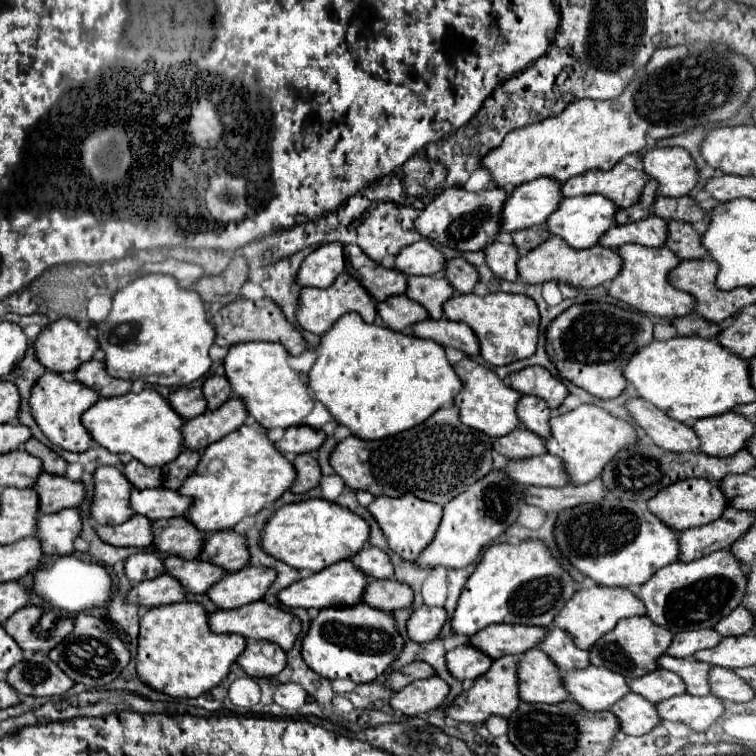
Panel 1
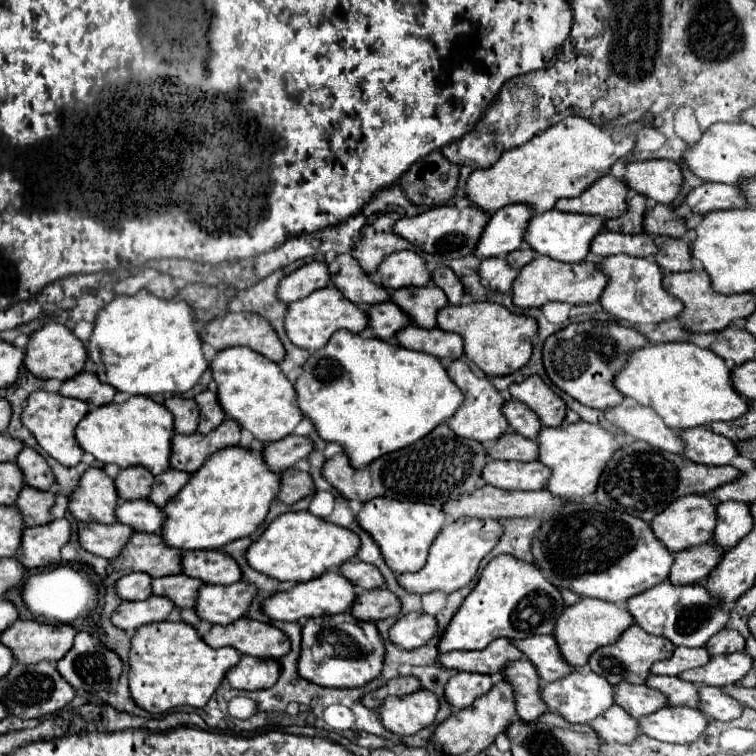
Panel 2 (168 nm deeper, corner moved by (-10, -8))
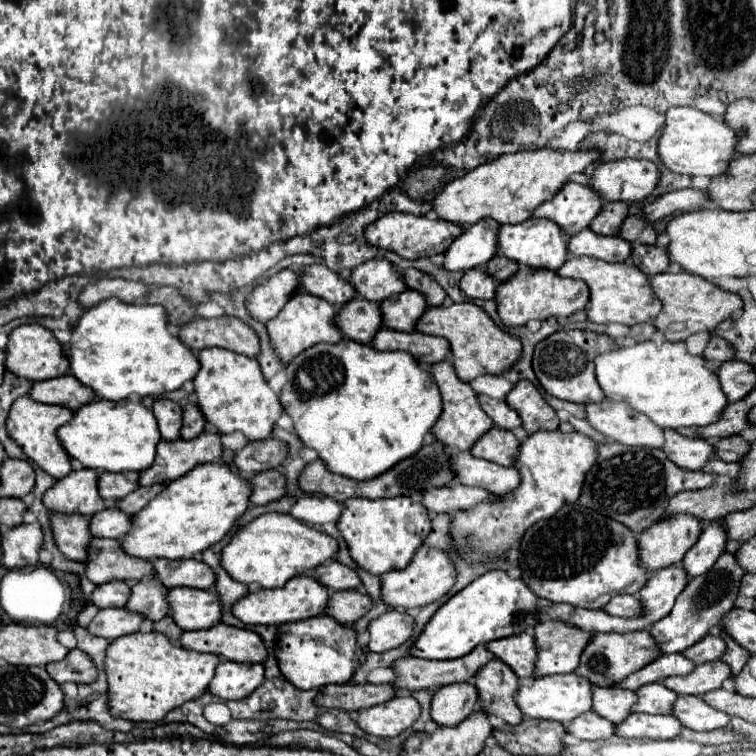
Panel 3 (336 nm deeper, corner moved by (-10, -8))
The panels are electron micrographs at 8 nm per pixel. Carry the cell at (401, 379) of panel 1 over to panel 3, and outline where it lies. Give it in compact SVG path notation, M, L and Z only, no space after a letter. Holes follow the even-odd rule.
M340 340L336 344L316 344L286 366L288 382L280 392L284 412L292 418L294 430L304 446L318 452L318 458L334 474L370 480L390 470L398 460L414 456L422 448L424 436L442 414L442 396L428 370L422 370L408 352L378 352L368 344Z

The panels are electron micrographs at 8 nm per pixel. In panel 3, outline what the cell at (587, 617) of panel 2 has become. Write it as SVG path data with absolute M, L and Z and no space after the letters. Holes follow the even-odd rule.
M542 620L534 626L534 642L538 648L534 676L570 674L578 668L582 650L592 634L558 620Z

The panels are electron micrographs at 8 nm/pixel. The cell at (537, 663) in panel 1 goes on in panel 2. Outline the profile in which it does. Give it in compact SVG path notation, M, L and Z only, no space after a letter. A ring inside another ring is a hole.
M522 658L518 662L508 664L504 676L514 686L516 710L522 720L532 722L544 712L548 712L548 708L542 704L542 696L538 696L542 680L538 680L538 672L534 672L534 664L530 664L530 660Z

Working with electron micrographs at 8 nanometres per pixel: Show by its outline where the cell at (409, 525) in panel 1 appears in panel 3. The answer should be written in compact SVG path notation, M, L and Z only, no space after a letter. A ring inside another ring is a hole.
M408 496L396 498L350 498L342 502L342 514L338 518L338 530L348 546L352 560L370 574L384 574L394 568L402 570L412 560L416 548L422 546L430 532L430 514Z

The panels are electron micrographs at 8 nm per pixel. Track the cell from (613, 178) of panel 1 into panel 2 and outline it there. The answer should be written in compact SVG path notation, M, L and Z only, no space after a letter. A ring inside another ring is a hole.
M604 176L596 180L582 196L578 198L562 198L556 202L556 208L562 212L576 214L600 214L606 218L618 218L626 212L628 200L628 184L614 176Z

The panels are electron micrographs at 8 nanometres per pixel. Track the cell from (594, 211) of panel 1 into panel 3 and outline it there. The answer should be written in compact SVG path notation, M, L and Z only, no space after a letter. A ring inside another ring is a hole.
M526 220L522 224L504 224L498 230L496 256L506 256L520 266L558 270L566 262L566 236L550 220Z

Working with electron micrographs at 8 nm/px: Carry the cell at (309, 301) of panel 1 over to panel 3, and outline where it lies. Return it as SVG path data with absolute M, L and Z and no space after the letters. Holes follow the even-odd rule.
M294 294L286 302L286 306L280 310L280 314L266 322L270 344L276 352L276 356L284 364L288 364L294 356L298 356L298 352L304 352L306 348L312 348L318 342L338 342L338 340L342 340L340 330L334 326L336 312L338 310L322 298L316 298L316 296L310 296L310 294Z

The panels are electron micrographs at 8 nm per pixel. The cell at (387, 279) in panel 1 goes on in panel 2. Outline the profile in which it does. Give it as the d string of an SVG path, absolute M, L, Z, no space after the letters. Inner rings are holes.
M340 254L336 256L334 262L330 262L330 274L332 284L354 304L368 308L372 304L388 302L390 292L380 288L380 284L374 284L362 268L358 268L358 262L350 254Z

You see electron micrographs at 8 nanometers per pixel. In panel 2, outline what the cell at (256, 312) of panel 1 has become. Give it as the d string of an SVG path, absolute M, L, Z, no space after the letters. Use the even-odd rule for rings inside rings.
M228 312L218 316L200 332L200 336L216 352L232 346L250 346L254 352L264 354L274 362L282 362L282 356L286 356L286 348L278 340L278 334L274 334L274 328L270 328L270 322L254 312Z

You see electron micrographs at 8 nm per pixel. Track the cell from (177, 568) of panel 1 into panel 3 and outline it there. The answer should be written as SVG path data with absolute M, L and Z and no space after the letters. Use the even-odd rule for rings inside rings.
M142 578L140 582L134 582L134 586L130 586L132 594L126 602L126 610L136 612L140 616L144 616L146 620L160 620L164 618L170 608L166 602L166 588L162 584L158 584L156 578Z

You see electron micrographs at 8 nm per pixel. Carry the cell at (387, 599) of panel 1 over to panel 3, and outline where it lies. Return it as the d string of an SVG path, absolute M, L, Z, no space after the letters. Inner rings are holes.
M342 590L332 592L326 604L326 616L338 620L344 626L352 626L358 618L362 618L370 610L370 598L358 590Z

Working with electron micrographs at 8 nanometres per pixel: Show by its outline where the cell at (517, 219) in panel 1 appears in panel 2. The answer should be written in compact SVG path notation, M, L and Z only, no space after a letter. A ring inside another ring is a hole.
M512 204L500 208L490 216L482 238L476 246L476 256L492 258L492 256L506 256L512 250L522 246L522 228L526 228L526 220L532 220L534 212L526 208L526 204Z

